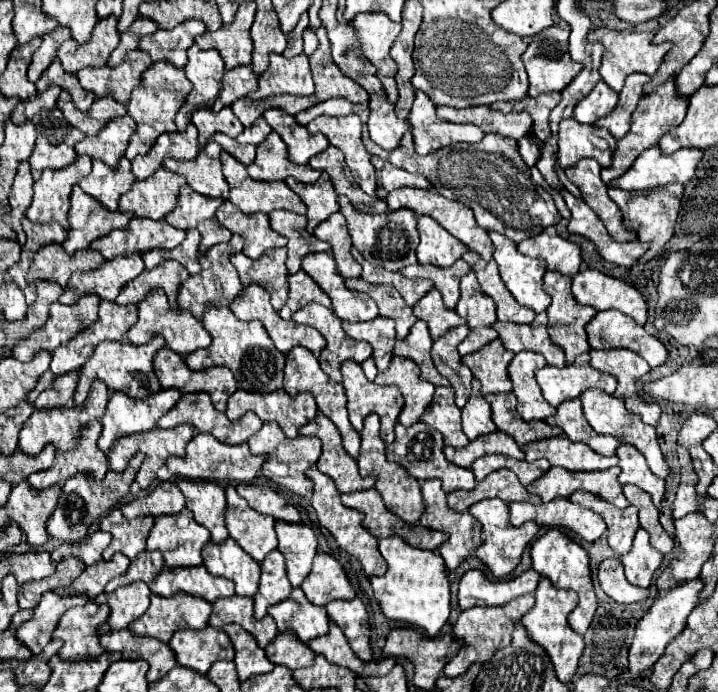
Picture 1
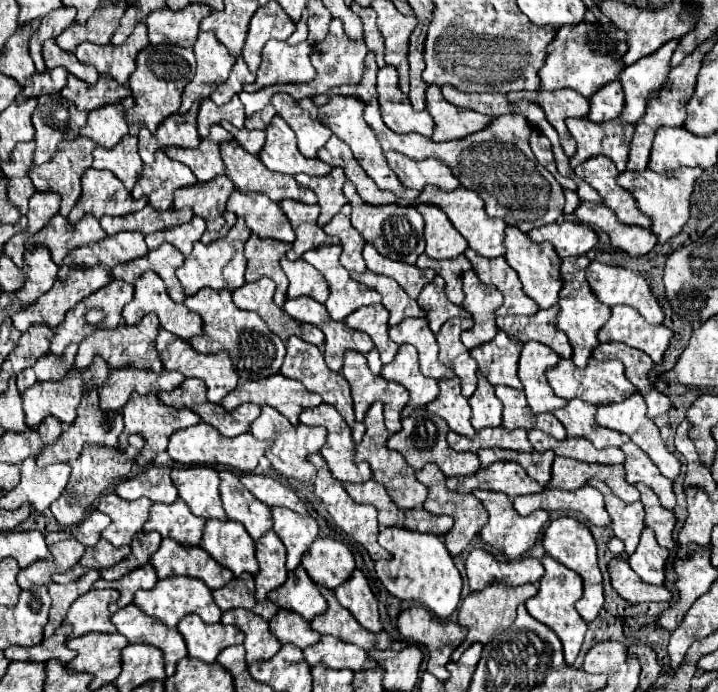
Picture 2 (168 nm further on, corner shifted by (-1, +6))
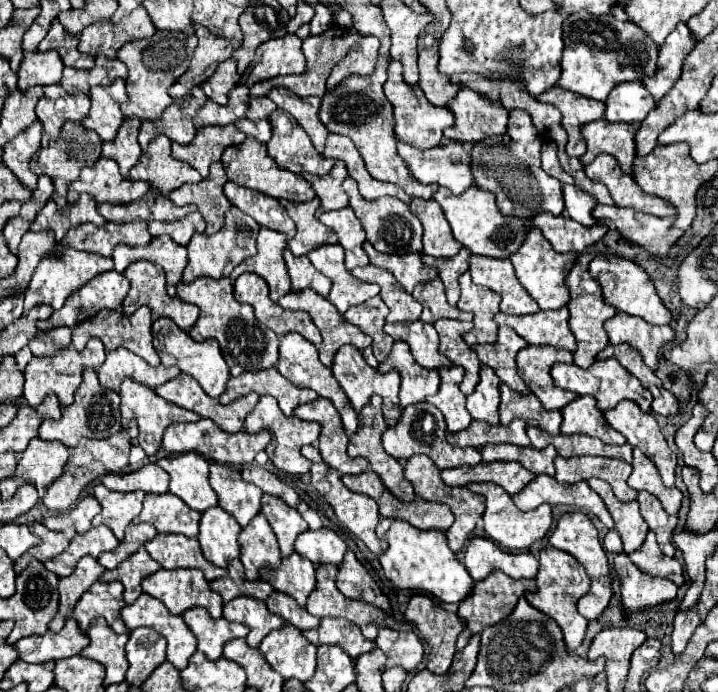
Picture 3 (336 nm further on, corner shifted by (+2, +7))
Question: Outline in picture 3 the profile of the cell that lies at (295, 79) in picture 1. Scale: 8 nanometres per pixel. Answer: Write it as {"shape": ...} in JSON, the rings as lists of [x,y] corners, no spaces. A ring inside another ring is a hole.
{"shape":[[[286,34],[284,38],[266,40],[256,50],[256,58],[244,72],[244,84],[256,84],[280,74],[300,74],[306,68],[306,58],[302,52],[302,40],[296,34]]]}

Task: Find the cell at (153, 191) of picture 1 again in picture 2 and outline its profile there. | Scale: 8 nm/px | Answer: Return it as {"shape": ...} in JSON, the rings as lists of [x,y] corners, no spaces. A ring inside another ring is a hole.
{"shape":[[[157,151],[155,163],[149,167],[143,167],[139,181],[135,183],[135,189],[131,195],[137,199],[145,195],[149,199],[149,205],[157,211],[171,209],[173,193],[179,187],[187,187],[197,183],[197,177],[187,169],[183,163],[177,163],[169,159],[163,151]]]}

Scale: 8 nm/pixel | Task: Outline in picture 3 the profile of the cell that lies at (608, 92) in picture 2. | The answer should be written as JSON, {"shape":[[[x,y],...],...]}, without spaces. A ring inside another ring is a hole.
{"shape":[[[642,82],[620,84],[606,100],[608,122],[642,122],[650,110],[656,108],[652,94],[642,88]]]}

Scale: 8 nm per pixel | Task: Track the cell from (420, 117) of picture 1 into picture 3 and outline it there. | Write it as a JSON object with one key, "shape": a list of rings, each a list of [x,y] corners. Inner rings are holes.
{"shape":[[[462,88],[448,106],[456,116],[456,132],[444,132],[446,140],[478,142],[490,136],[506,134],[508,110],[502,102],[492,102],[470,88]]]}

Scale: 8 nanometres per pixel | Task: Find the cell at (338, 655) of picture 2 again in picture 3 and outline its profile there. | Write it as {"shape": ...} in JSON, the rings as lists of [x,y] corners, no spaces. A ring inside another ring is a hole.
{"shape":[[[322,618],[320,626],[314,630],[306,630],[304,636],[306,636],[306,640],[310,640],[316,646],[338,644],[348,652],[348,656],[352,660],[364,652],[370,652],[376,646],[374,640],[366,640],[362,636],[362,632],[356,624],[350,624],[344,618]]]}

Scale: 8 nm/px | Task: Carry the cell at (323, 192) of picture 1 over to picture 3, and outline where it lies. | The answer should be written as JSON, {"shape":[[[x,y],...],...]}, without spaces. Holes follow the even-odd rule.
{"shape":[[[336,162],[332,172],[328,172],[326,176],[310,176],[310,174],[302,174],[310,184],[312,188],[316,190],[318,198],[322,200],[320,208],[318,208],[318,216],[322,212],[328,212],[328,210],[340,210],[344,206],[348,206],[348,194],[342,190],[342,182],[346,180],[348,172],[346,172],[346,164],[344,162]]]}

